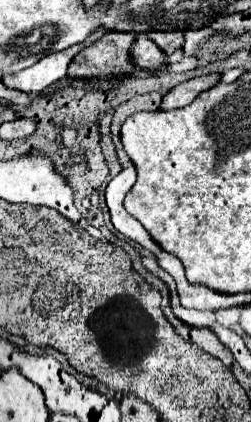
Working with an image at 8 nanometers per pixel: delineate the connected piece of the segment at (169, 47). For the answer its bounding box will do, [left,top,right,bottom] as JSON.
[147,32,183,56]

